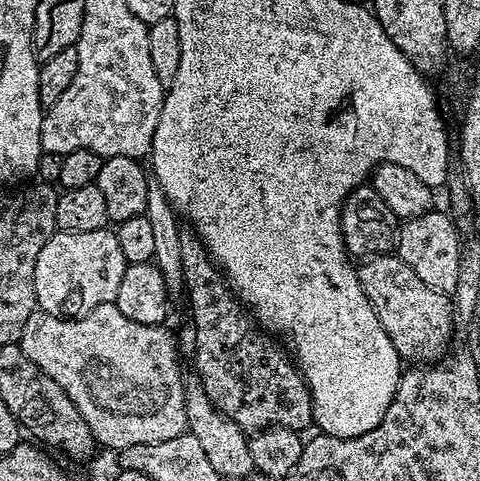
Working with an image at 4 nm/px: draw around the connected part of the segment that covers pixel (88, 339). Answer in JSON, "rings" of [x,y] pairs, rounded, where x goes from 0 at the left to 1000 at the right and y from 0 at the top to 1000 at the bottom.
{"rings":[[[221,628],[165,661],[115,661],[92,644],[73,642],[52,665],[38,719],[94,782],[119,790],[135,807],[135,823],[160,840],[160,857],[185,881],[185,898],[208,929],[225,927],[233,940],[277,931],[277,923],[327,923],[335,915],[360,915],[390,894],[385,823],[390,802],[381,794],[381,769],[373,763],[373,728],[365,703],[346,676],[313,678],[269,665],[238,628]]]}

